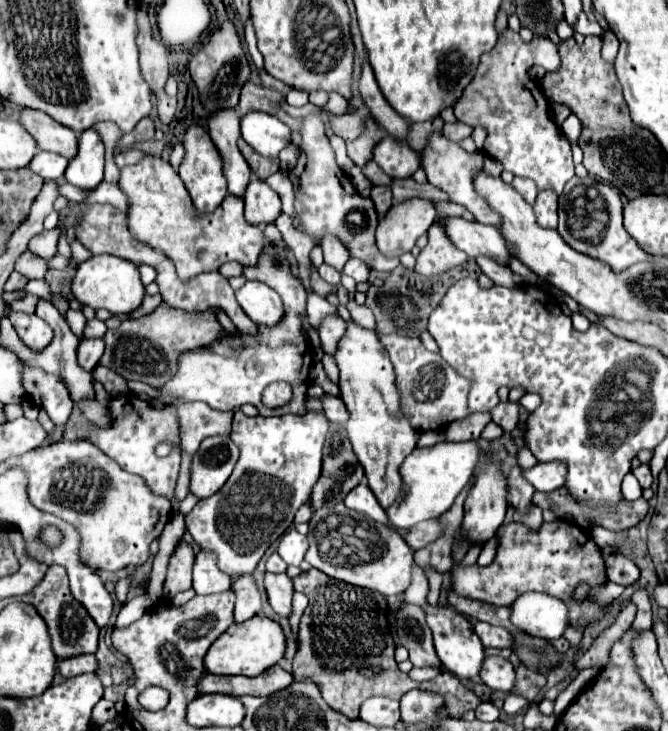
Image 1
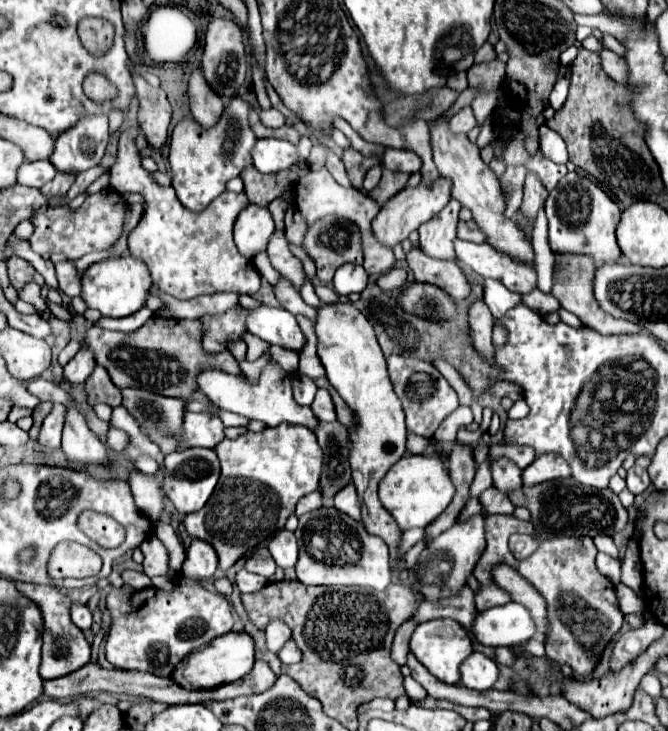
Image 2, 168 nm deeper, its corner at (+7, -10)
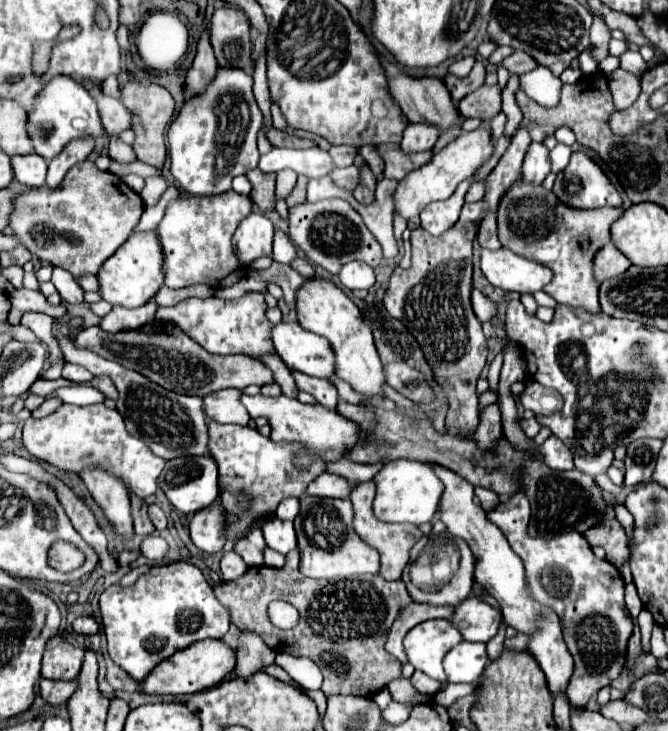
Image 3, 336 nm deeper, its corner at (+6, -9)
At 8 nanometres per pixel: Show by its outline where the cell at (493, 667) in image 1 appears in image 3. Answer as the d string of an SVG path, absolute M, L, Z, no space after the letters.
M458 643L444 657L444 671L450 683L472 683L476 681L486 665L490 663L486 643Z

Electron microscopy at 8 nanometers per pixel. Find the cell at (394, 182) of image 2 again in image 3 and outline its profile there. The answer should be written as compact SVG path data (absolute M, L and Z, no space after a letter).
M384 143L378 149L386 161L384 175L390 179L398 179L398 181L406 177L410 171L424 165L432 157L432 149L422 151L422 153L404 153L398 143Z

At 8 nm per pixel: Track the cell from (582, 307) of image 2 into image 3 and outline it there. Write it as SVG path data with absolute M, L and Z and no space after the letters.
M522 177L502 195L502 201L498 203L498 239L500 245L520 253L522 257L534 259L542 265L550 265L554 269L554 281L544 289L548 295L552 295L558 303L584 307L590 311L600 311L598 305L598 283L594 283L592 275L592 259L594 253L604 247L610 241L610 225L624 213L624 207L614 209L572 209L566 203L562 203L552 191L546 191L542 185L526 183Z

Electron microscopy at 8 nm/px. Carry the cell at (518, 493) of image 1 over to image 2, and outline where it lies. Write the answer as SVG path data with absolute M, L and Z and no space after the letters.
M501 458L491 464L491 472L493 472L493 486L499 492L511 494L515 490L521 490L521 486L523 486L521 484L521 470L513 462Z

